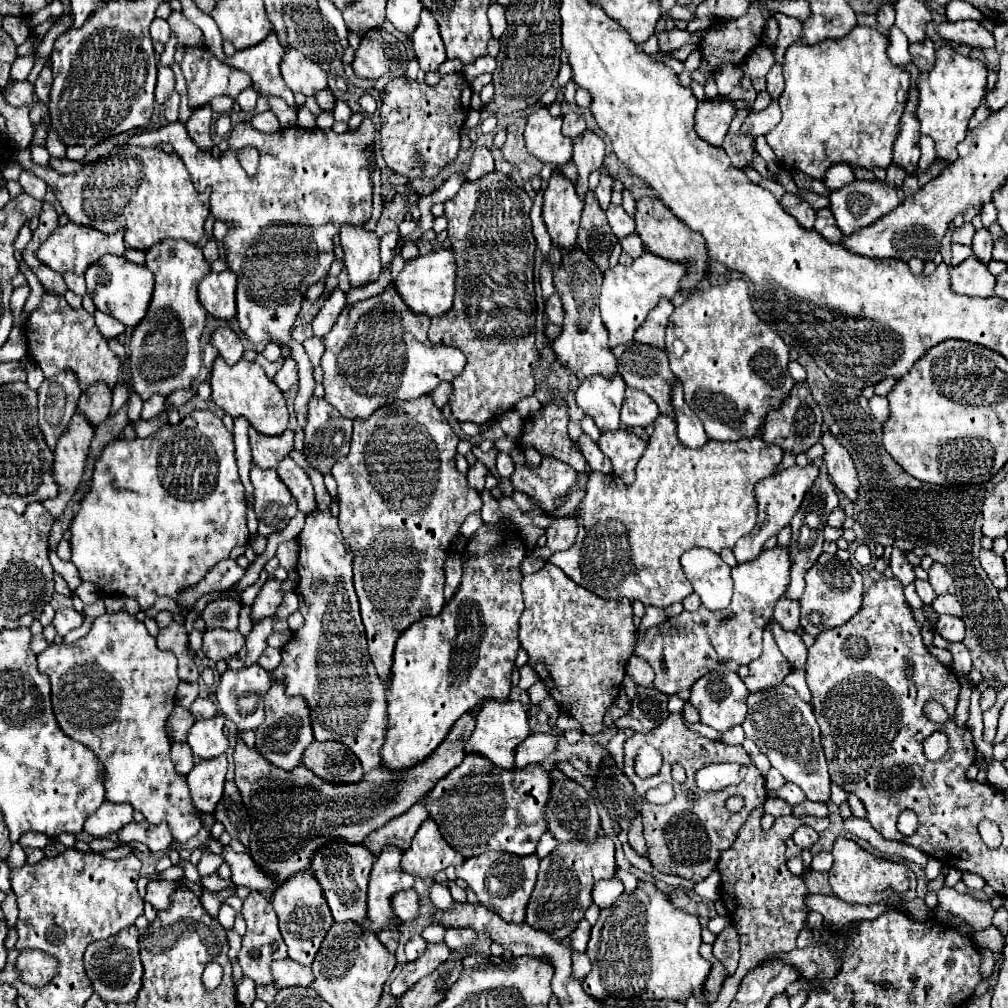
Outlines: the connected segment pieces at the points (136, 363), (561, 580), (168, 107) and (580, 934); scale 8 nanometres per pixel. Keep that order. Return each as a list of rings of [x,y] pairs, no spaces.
[[[164,240],[146,252],[146,266],[156,278],[154,296],[146,320],[138,324],[130,340],[132,386],[144,402],[152,394],[168,396],[174,390],[192,388],[202,366],[200,336],[206,324],[206,310],[202,308],[196,290],[200,280],[210,272],[198,246],[170,240]]]
[[[544,564],[542,570],[522,578],[524,592],[524,614],[520,618],[520,644],[530,656],[530,666],[538,672],[542,682],[548,686],[550,696],[556,700],[562,712],[574,716],[582,722],[584,732],[594,736],[602,730],[602,718],[610,704],[616,700],[628,658],[634,652],[636,628],[632,624],[632,604],[630,600],[602,600],[588,592],[586,588],[574,584],[562,570],[554,564]]]
[[[176,92],[170,96],[170,100],[166,100],[166,104],[164,104],[166,122],[176,122],[178,120],[178,102],[180,102],[180,96]]]
[[[580,920],[578,928],[570,934],[570,940],[572,940],[572,950],[586,950],[586,944],[590,940],[590,922],[588,920]]]

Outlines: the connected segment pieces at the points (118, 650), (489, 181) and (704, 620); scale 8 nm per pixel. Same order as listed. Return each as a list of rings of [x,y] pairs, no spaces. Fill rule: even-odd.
[[[126,612],[104,614],[94,620],[90,632],[74,644],[52,644],[38,656],[38,670],[50,678],[52,684],[52,710],[60,730],[72,740],[88,746],[104,766],[106,800],[114,804],[130,804],[142,810],[150,824],[168,822],[174,838],[186,842],[198,834],[198,810],[190,800],[186,776],[174,770],[170,760],[170,738],[166,736],[166,720],[174,708],[174,694],[178,688],[176,660],[172,652],[162,652],[156,640],[148,634],[146,626]]]
[[[498,172],[486,176],[486,180],[478,180],[478,184],[464,182],[458,194],[452,200],[444,202],[444,208],[446,208],[444,216],[448,218],[448,238],[452,242],[452,252],[458,270],[456,294],[454,294],[452,310],[432,320],[428,330],[428,340],[432,344],[454,346],[464,352],[466,368],[452,380],[452,394],[448,404],[458,422],[482,424],[512,410],[522,398],[532,396],[536,386],[534,368],[538,362],[538,352],[534,346],[536,300],[534,300],[534,282],[532,282],[536,240],[532,236],[532,224],[530,224],[532,200],[522,188],[516,188],[506,174]],[[488,238],[496,240],[496,244],[500,244],[502,248],[496,252],[482,250],[480,246],[488,244]],[[486,334],[522,334],[522,336],[486,338]]]
[[[774,546],[760,552],[758,558],[732,568],[734,596],[728,608],[710,612],[698,608],[696,612],[682,612],[660,626],[648,630],[646,638],[638,642],[636,654],[650,660],[656,672],[654,688],[660,692],[678,694],[708,672],[736,672],[762,654],[762,628],[772,620],[776,600],[790,584],[790,546]]]

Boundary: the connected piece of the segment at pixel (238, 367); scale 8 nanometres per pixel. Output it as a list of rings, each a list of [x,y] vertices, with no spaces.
[[[214,360],[214,368],[210,374],[212,400],[232,418],[246,418],[252,428],[256,428],[264,436],[280,436],[288,424],[288,408],[284,394],[280,388],[266,376],[266,372],[248,360],[240,360],[234,366],[228,366],[224,360]]]

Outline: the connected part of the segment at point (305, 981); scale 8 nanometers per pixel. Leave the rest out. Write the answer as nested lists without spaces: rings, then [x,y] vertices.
[[[284,958],[280,962],[272,964],[272,976],[274,976],[274,984],[278,988],[286,988],[286,986],[310,986],[314,980],[312,968],[310,966],[302,966],[290,958]]]

